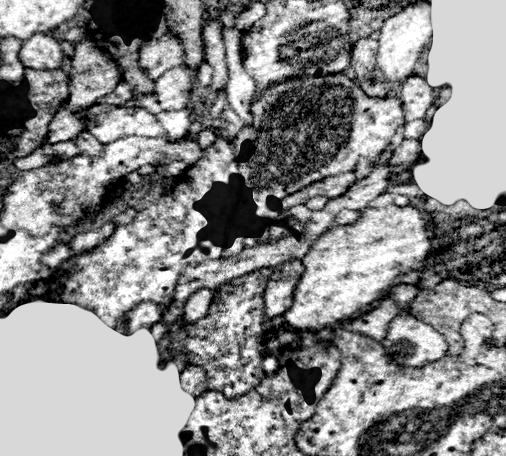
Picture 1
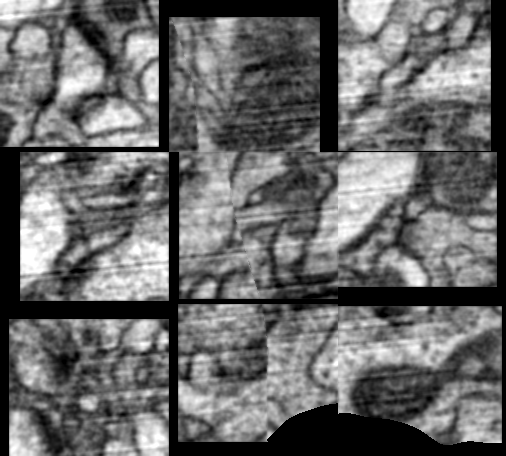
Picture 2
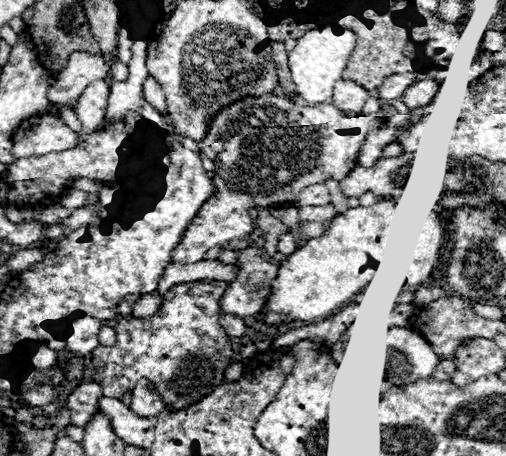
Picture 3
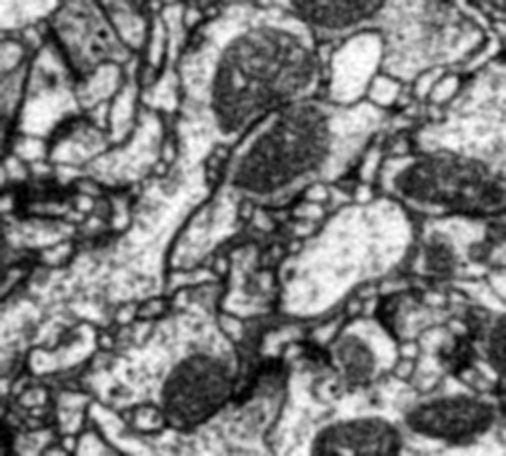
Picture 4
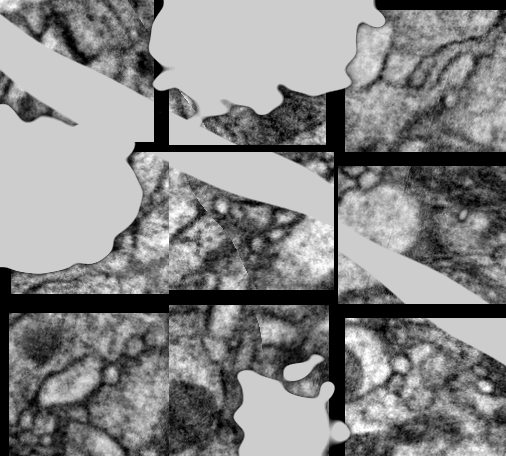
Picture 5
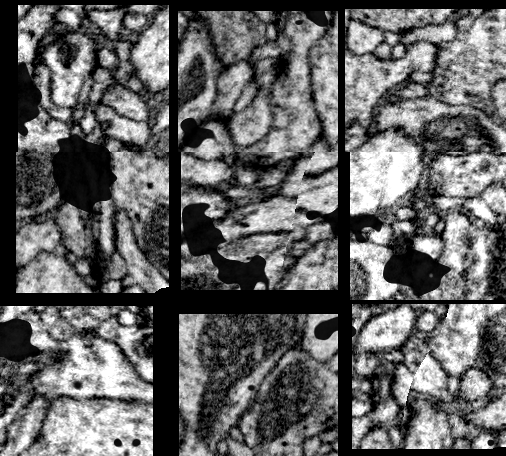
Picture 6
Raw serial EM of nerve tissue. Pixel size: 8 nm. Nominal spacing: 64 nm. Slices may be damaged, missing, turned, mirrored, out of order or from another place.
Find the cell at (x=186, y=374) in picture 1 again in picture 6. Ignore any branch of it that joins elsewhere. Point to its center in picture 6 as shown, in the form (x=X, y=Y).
(x=474, y=385)

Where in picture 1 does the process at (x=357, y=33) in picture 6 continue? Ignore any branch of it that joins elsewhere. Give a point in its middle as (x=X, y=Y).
(x=417, y=95)

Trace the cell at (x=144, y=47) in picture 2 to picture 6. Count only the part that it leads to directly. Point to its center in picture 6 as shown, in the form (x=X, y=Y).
(x=232, y=82)

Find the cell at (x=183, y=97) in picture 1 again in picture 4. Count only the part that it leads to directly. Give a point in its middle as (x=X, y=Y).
(x=123, y=111)

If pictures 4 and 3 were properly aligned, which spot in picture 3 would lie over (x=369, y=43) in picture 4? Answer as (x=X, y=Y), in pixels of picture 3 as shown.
(x=330, y=44)

